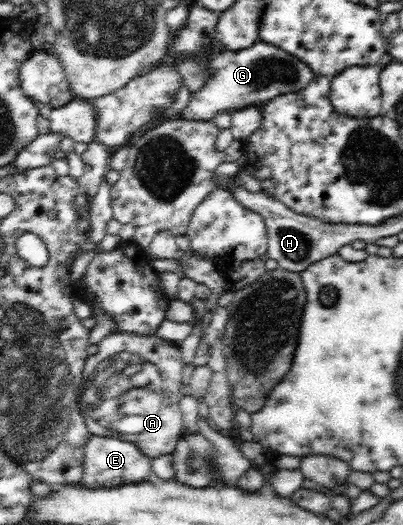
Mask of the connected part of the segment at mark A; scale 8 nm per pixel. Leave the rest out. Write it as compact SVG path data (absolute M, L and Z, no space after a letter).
M112 333L98 343L98 351L88 356L84 364L83 375L87 379L86 387L80 396L80 404L85 408L87 430L100 437L118 436L135 444L150 458L169 454L177 447L185 432L179 400L183 367L179 344L163 340L155 335L136 335Z

